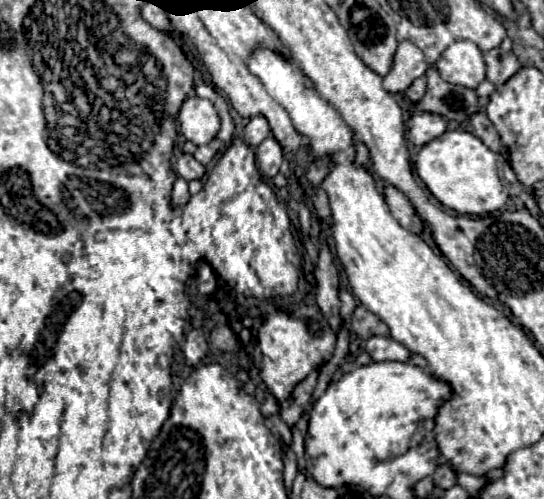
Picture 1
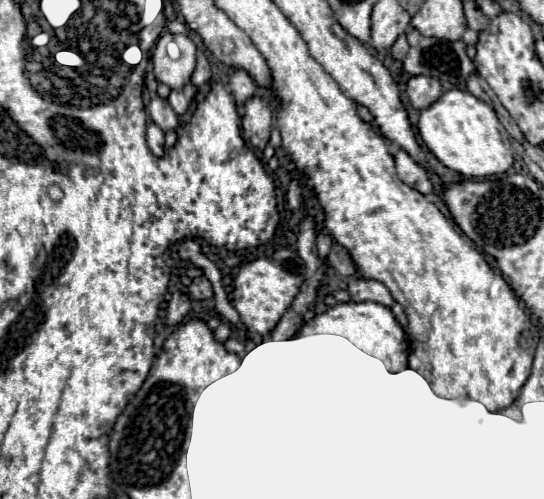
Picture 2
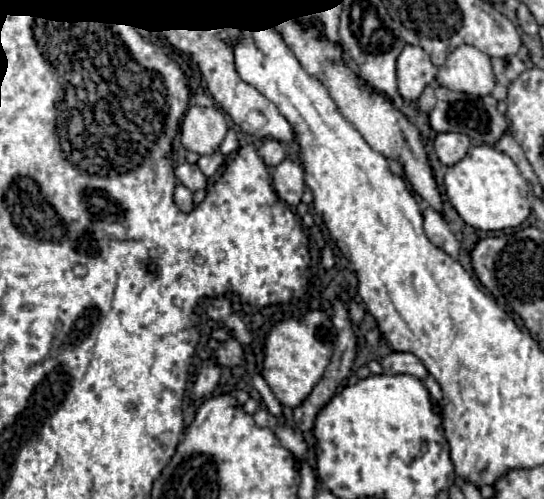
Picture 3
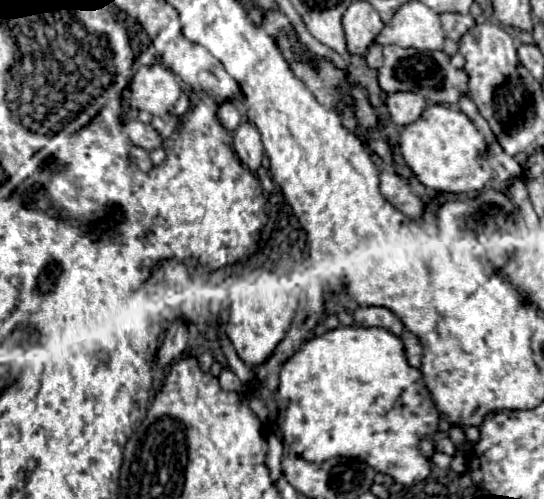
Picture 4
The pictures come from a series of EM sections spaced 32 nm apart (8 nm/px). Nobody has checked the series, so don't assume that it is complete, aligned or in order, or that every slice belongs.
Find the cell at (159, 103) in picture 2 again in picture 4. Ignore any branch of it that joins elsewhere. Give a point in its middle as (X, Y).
(142, 135)

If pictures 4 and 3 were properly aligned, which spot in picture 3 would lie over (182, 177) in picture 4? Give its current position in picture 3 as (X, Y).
(219, 214)

